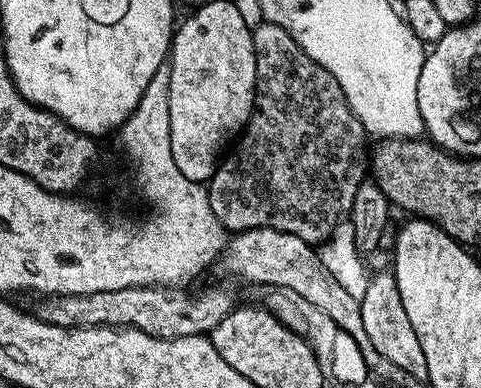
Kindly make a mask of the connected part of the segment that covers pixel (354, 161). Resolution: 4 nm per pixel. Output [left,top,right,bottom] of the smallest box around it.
[206,22,365,246]

